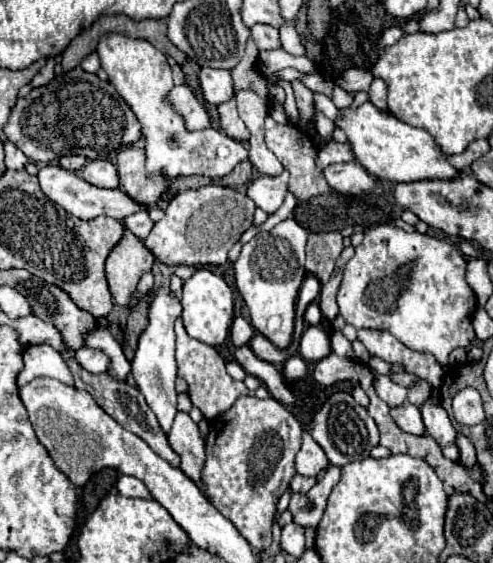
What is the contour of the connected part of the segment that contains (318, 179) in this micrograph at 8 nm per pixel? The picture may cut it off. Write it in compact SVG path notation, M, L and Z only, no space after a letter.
M266 118L266 146L278 156L278 160L282 162L282 166L286 170L290 170L288 190L294 192L298 200L308 200L308 198L312 198L316 194L330 192L330 186L326 184L322 172L318 172L316 166L314 166L316 146L312 144L310 136L306 136L300 128L294 128L290 124L282 126L282 124L276 124L272 118Z

